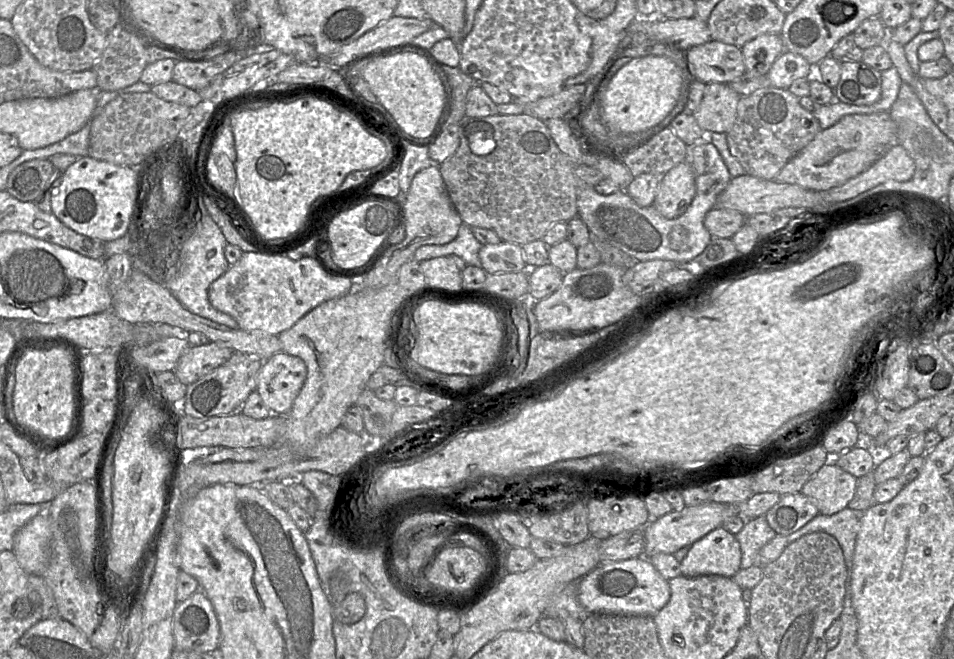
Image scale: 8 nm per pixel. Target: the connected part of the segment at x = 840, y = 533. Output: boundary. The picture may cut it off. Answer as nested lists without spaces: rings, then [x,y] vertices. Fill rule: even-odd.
[[[848,507],[833,515],[818,514],[796,532],[786,536],[790,543],[814,532],[825,532],[833,536],[839,543],[846,569],[853,569],[853,557],[858,530],[865,511]]]

